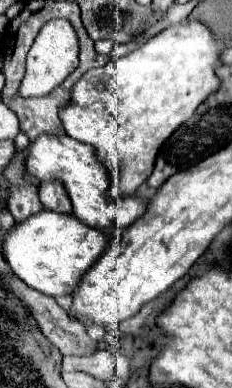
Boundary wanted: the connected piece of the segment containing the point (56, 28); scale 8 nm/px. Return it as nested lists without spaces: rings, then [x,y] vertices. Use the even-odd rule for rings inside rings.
[[[55,18],[39,30],[39,34],[37,34],[29,54],[27,54],[27,72],[25,72],[25,78],[21,82],[19,95],[25,98],[45,96],[53,88],[57,88],[77,66],[79,66],[79,40],[77,40],[77,34],[75,34],[69,20]]]

